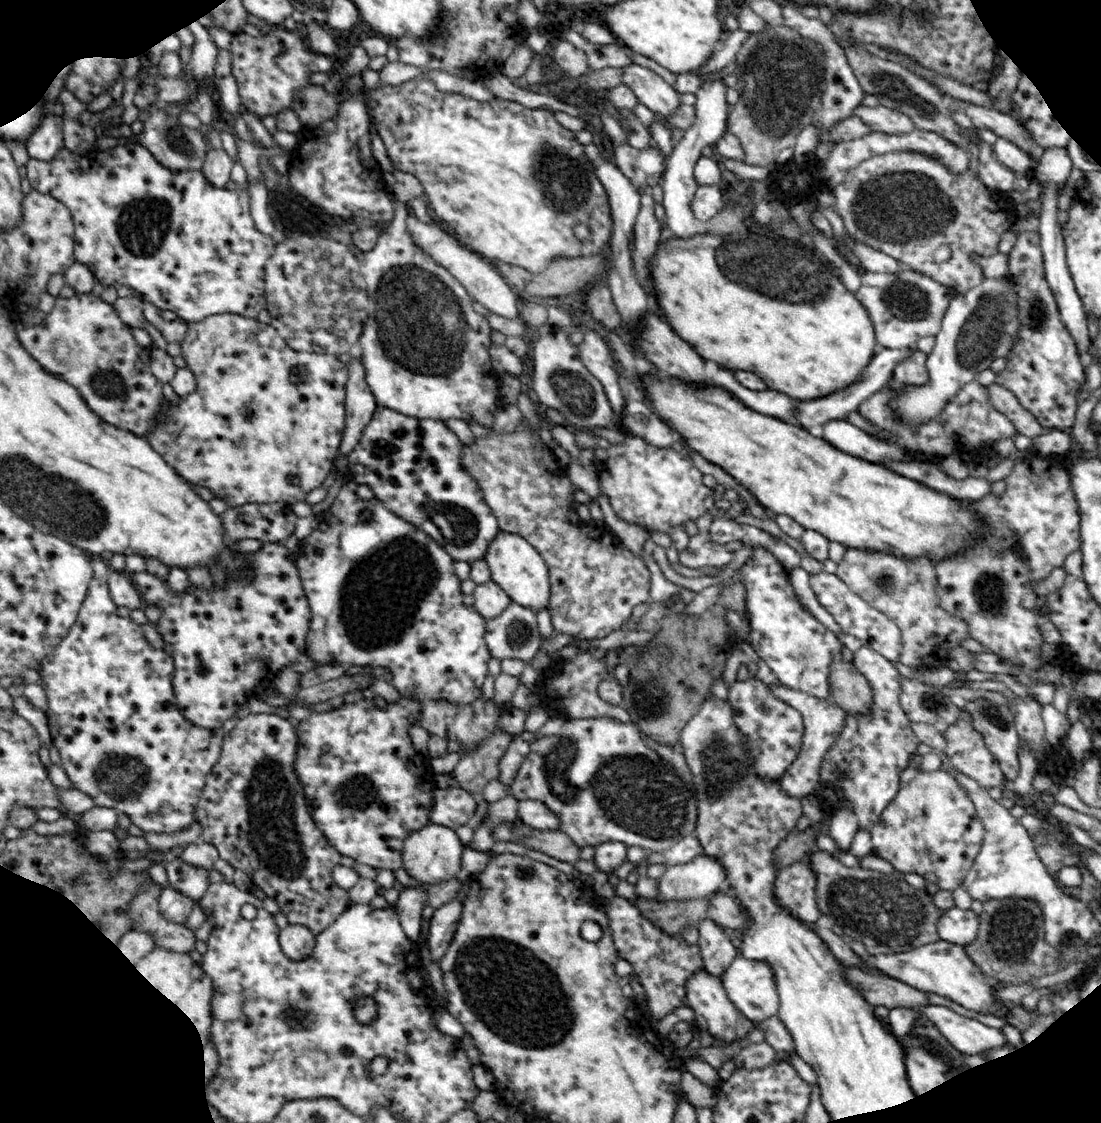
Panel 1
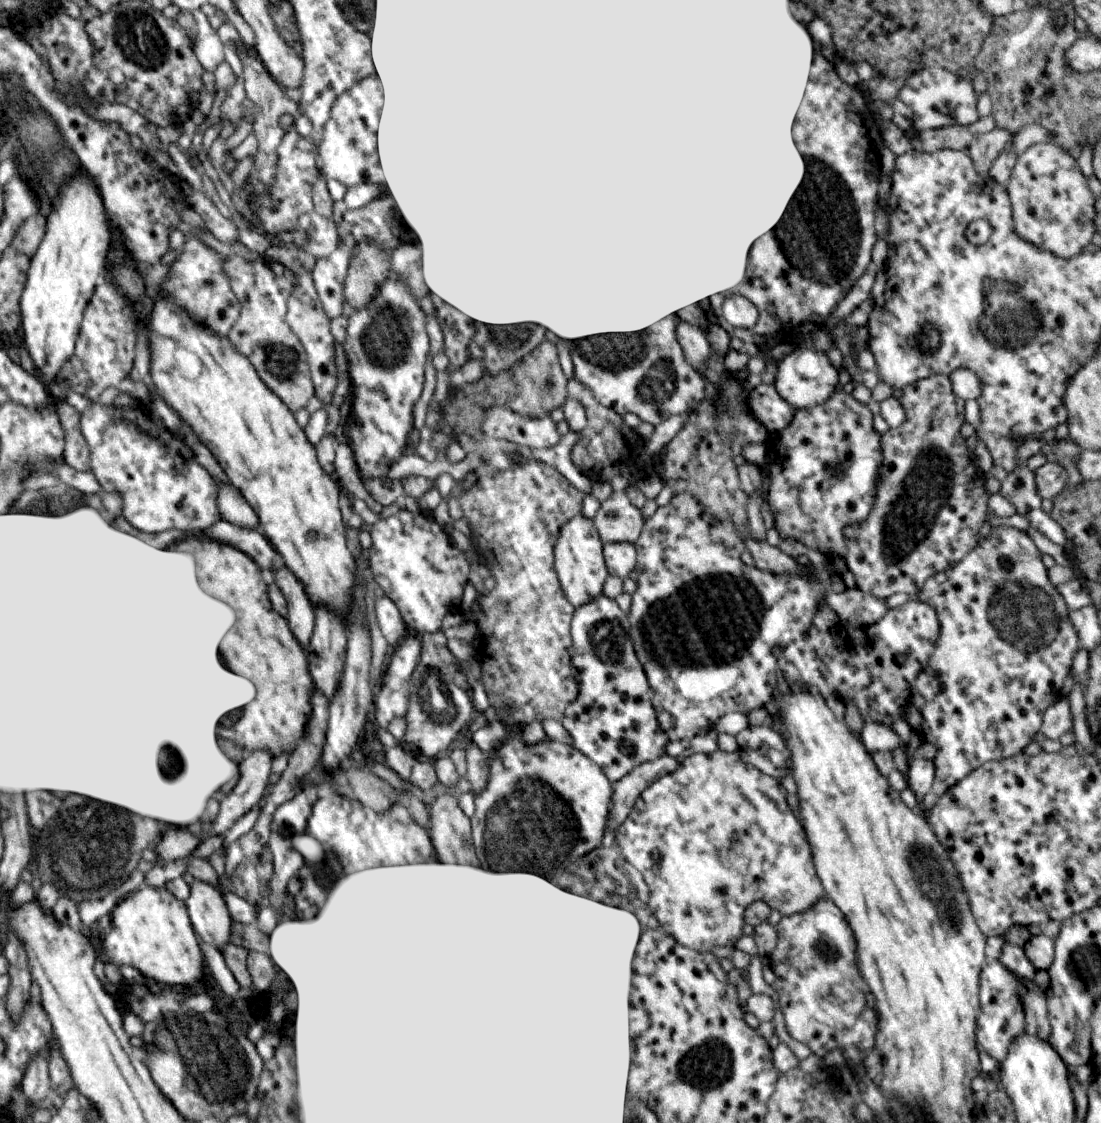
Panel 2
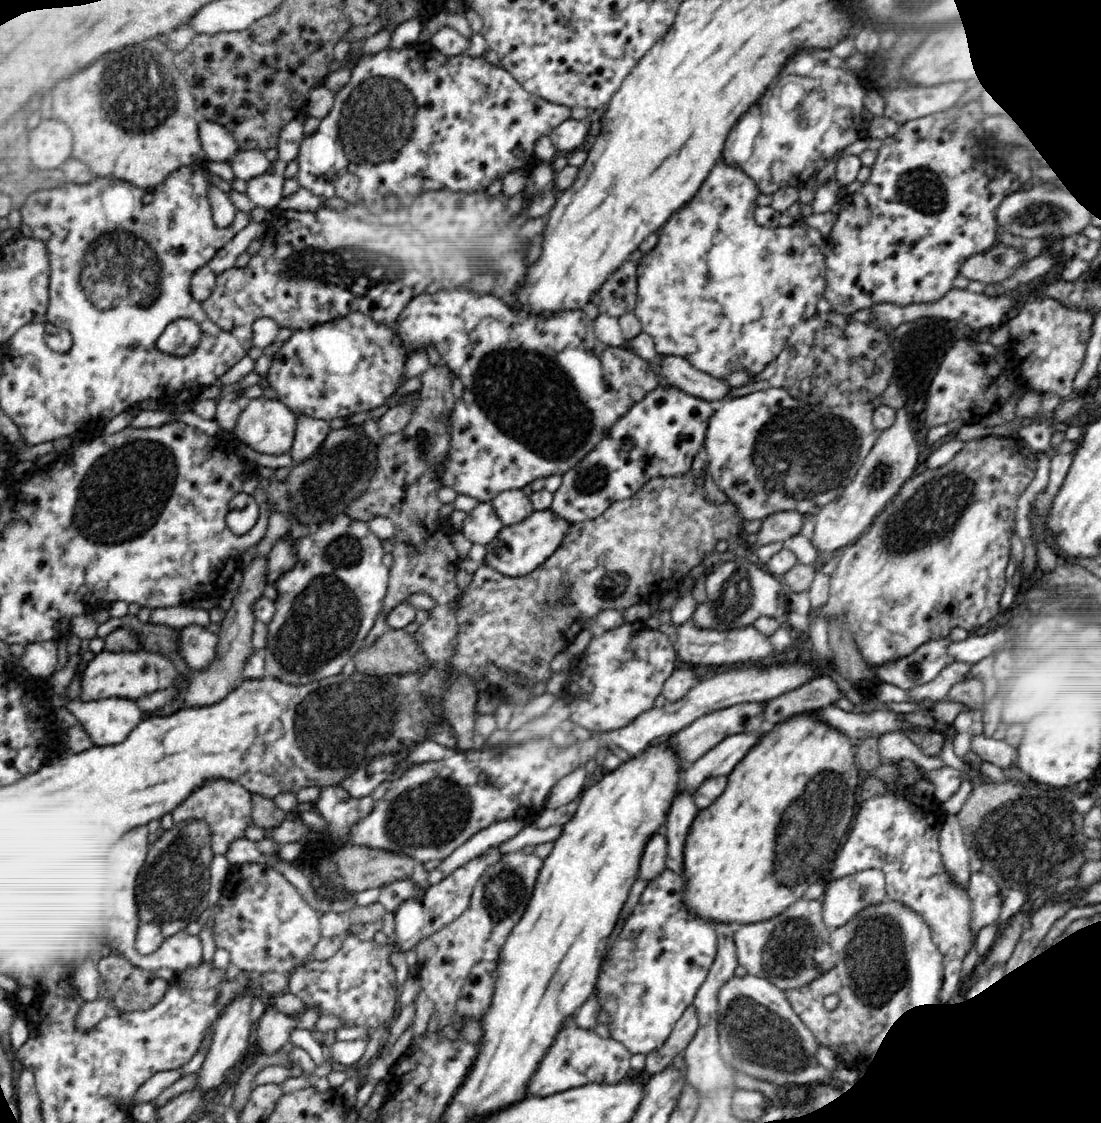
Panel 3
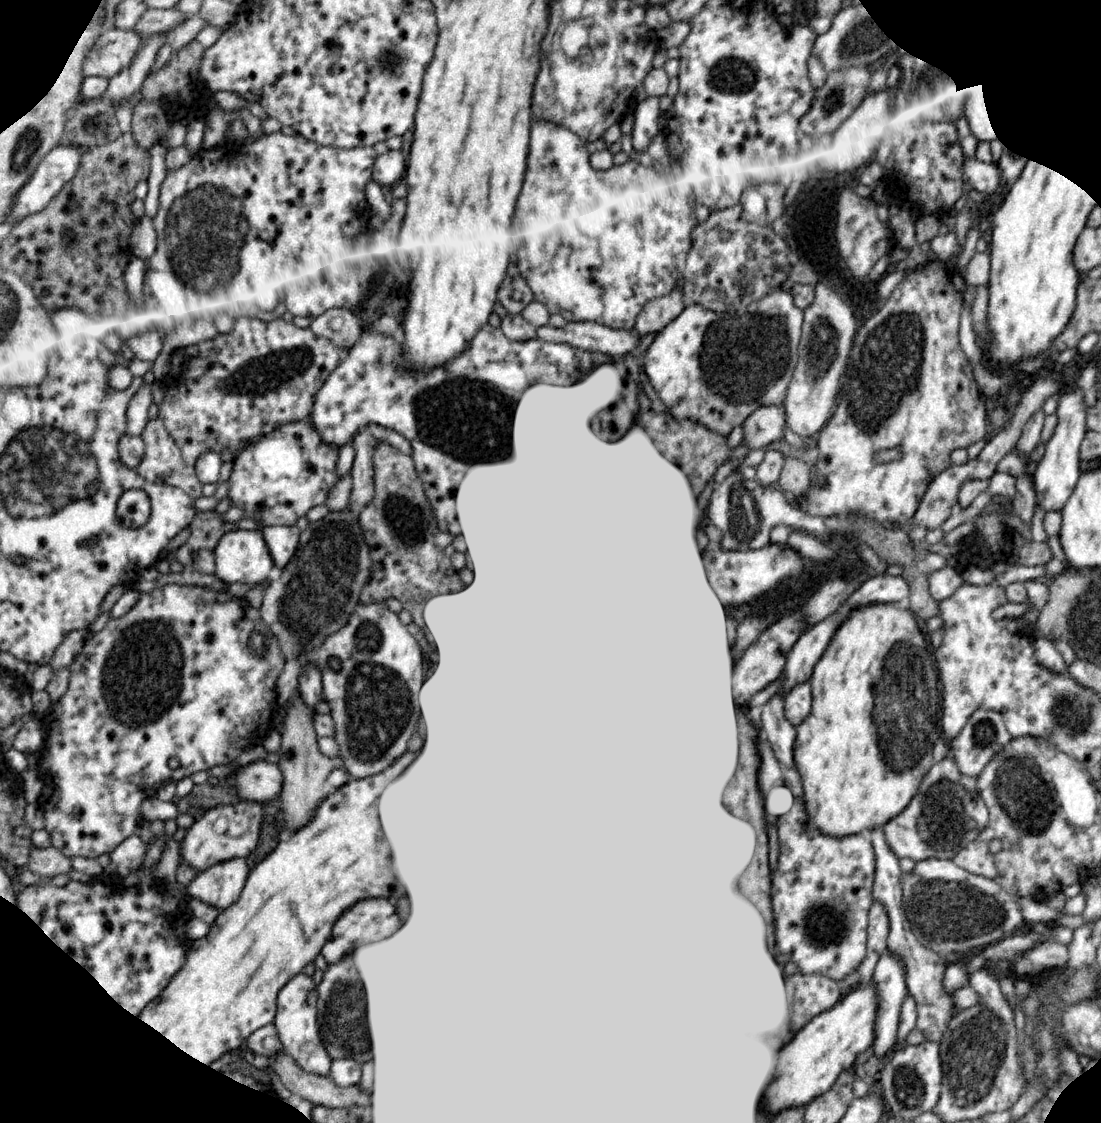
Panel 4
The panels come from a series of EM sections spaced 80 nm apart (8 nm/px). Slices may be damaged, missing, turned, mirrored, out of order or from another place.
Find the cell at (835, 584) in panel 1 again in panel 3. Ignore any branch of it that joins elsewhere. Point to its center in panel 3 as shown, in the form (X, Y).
(441, 903)

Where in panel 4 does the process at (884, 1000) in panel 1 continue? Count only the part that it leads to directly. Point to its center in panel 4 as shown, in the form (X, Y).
(301, 1084)

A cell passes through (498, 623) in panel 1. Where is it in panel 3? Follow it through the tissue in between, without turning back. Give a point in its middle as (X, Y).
(483, 523)

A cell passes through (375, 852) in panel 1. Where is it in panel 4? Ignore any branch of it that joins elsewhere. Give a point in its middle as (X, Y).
(277, 478)

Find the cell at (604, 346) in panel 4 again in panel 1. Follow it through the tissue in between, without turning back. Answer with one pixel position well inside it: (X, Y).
(359, 403)

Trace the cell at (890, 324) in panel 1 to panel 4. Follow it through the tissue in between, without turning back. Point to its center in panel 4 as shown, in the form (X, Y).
(945, 812)

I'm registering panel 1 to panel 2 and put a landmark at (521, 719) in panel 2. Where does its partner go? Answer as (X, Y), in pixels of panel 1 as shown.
(490, 413)

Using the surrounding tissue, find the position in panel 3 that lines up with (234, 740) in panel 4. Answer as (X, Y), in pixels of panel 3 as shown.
(181, 593)

